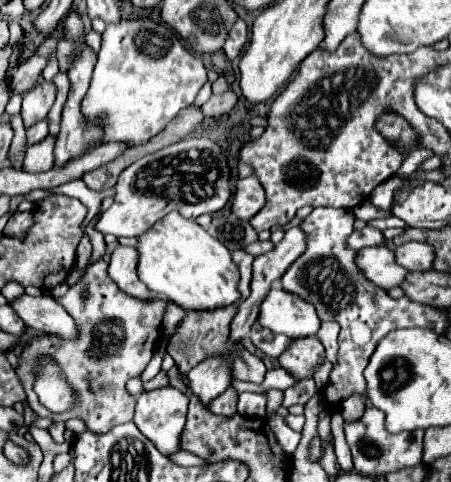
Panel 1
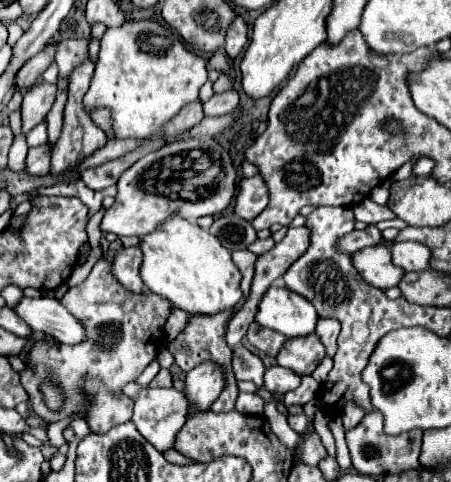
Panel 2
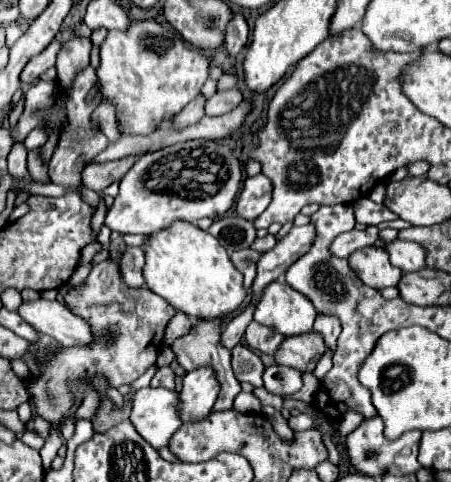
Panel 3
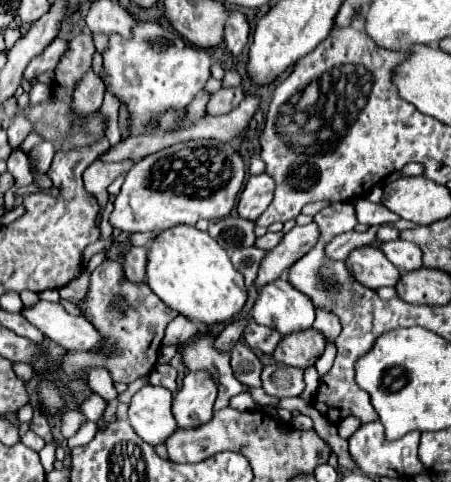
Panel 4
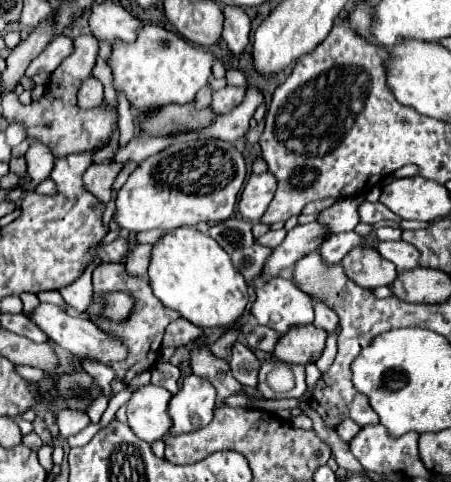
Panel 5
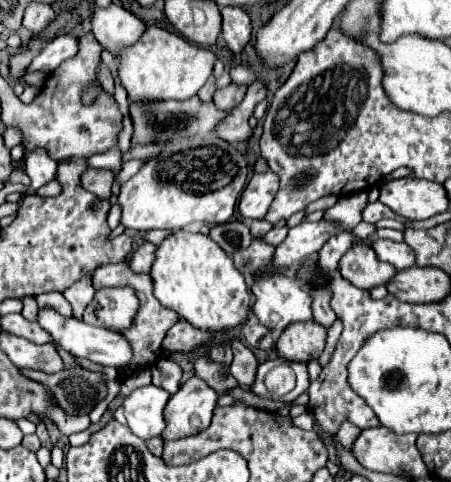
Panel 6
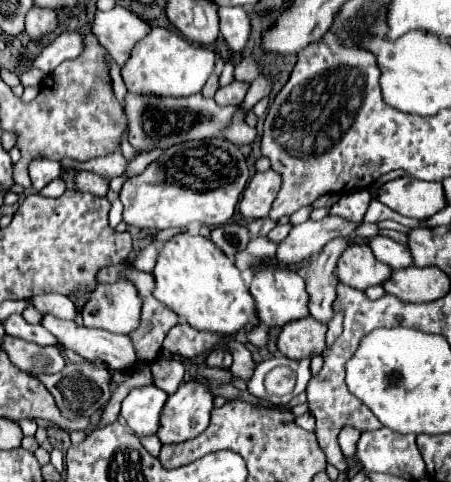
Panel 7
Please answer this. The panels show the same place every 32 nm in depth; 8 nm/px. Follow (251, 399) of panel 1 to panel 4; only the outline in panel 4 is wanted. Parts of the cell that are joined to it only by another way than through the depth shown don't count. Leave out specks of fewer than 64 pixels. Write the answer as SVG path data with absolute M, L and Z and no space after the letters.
M240 392L238 396L234 396L230 400L230 406L236 408L236 410L258 410L258 402L248 394L248 392Z

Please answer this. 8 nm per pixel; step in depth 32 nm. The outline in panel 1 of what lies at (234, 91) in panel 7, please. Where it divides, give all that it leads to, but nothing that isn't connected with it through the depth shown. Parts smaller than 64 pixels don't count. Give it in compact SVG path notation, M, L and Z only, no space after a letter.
M232 90L220 94L220 96L210 96L210 100L202 106L202 114L206 118L214 118L214 116L222 116L226 112L230 112L236 104L236 94Z

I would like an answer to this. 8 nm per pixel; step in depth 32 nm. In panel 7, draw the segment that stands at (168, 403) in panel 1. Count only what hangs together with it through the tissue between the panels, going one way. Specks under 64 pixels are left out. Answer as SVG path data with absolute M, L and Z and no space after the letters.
M154 384L134 388L122 400L122 416L138 436L154 436L160 430L160 412L168 394Z

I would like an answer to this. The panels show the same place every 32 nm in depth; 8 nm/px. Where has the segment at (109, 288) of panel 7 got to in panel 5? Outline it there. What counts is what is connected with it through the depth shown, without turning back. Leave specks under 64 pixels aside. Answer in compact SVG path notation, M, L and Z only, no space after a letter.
M112 292L112 294L106 294L104 296L106 300L106 310L104 310L104 316L108 320L116 320L116 322L122 322L130 316L132 308L134 308L134 300L130 298L130 294L126 292Z

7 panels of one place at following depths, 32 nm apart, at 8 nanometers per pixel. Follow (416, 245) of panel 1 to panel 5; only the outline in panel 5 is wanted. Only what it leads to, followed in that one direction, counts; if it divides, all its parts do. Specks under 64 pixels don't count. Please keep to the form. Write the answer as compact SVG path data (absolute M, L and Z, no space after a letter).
M404 240L378 242L376 250L382 254L382 258L390 260L398 268L398 272L406 272L406 270L416 268L418 260L420 260L420 252L412 244L408 244Z

